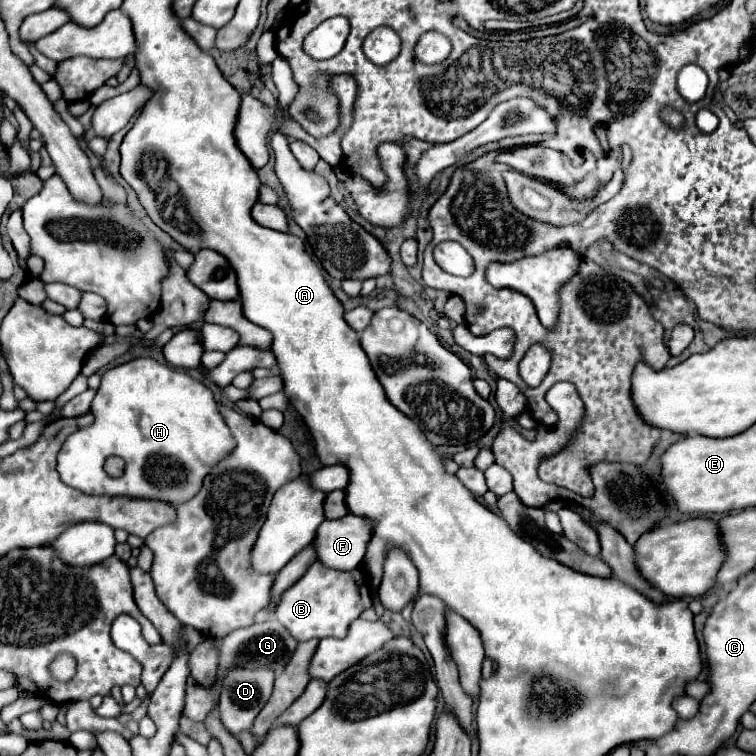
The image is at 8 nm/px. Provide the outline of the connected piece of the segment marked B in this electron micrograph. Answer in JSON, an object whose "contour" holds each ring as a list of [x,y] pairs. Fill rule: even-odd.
{"contour":[[[312,563],[310,569],[304,573],[302,579],[298,579],[288,591],[282,593],[276,613],[274,617],[288,629],[288,633],[296,639],[296,641],[308,641],[312,637],[316,639],[324,639],[324,637],[344,637],[348,625],[360,617],[360,613],[364,609],[370,607],[370,597],[368,597],[368,575],[362,567],[354,569],[354,571],[332,571],[326,569],[322,563]],[[322,605],[330,605],[330,609],[322,609]]]}

